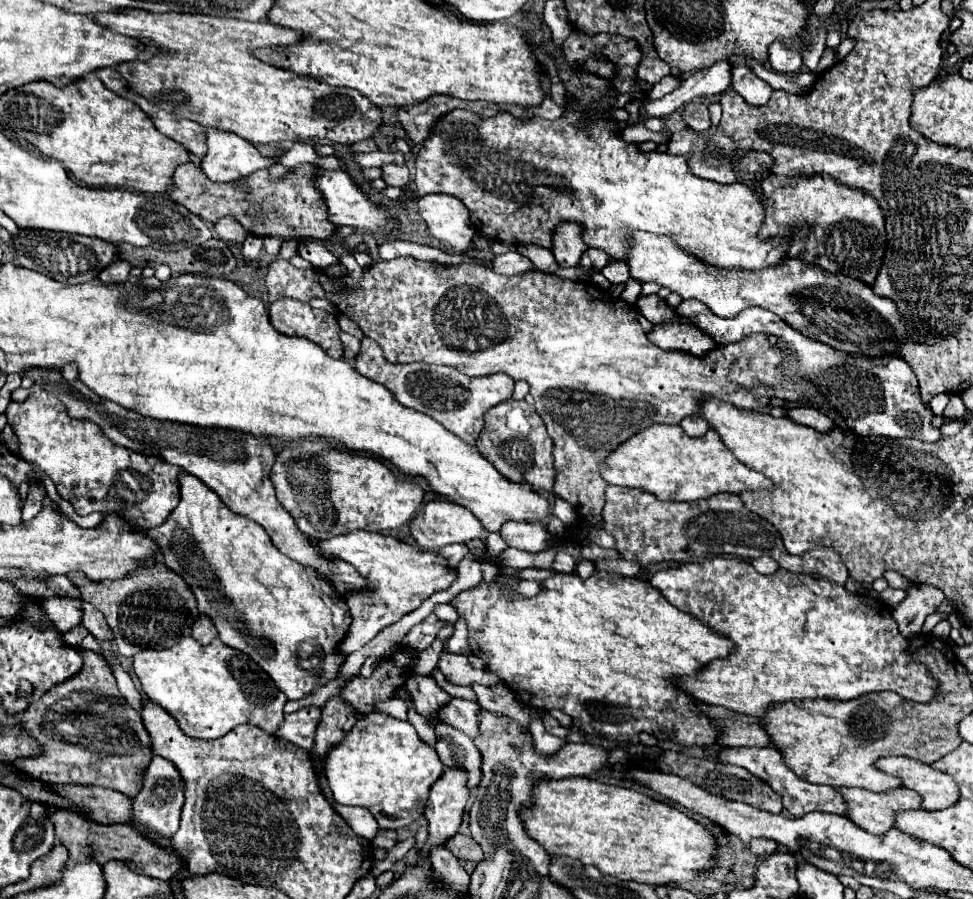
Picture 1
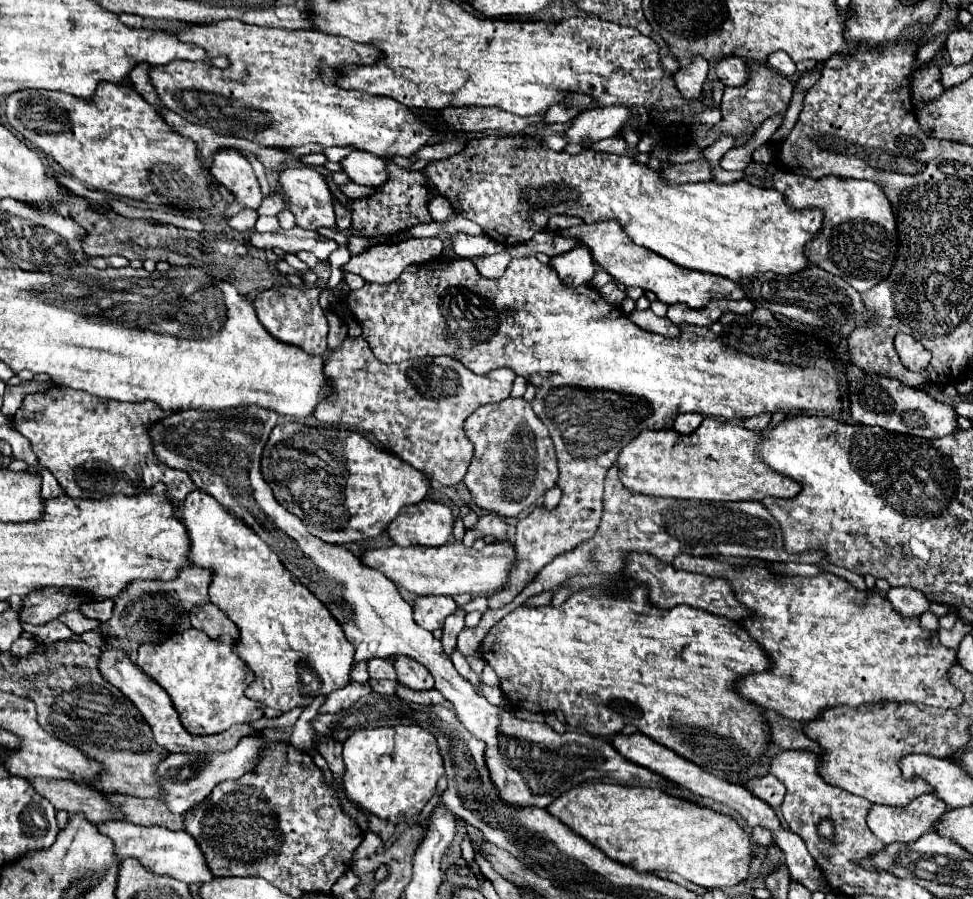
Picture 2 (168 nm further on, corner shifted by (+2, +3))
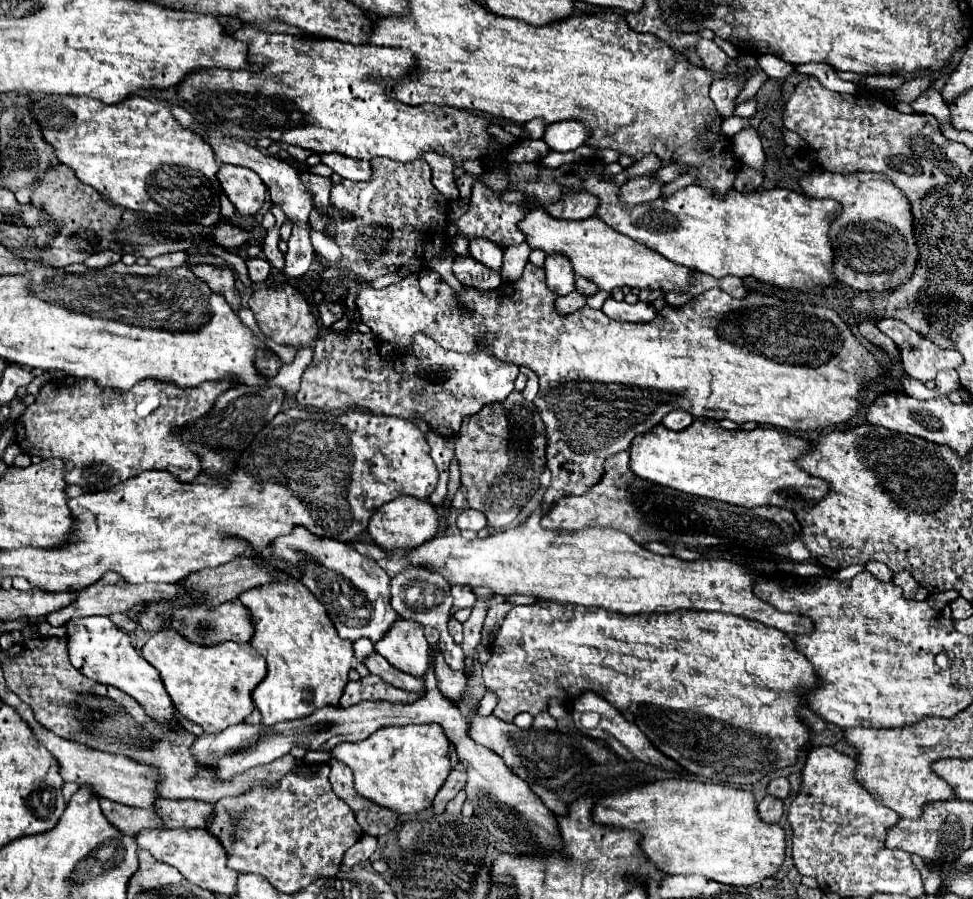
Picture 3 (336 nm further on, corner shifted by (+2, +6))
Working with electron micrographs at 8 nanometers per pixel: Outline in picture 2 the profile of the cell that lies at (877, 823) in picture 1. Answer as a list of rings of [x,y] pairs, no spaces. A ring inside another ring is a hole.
[[[934,795],[916,797],[906,807],[872,805],[866,815],[870,831],[884,843],[912,843],[922,833],[928,833],[938,817],[946,811],[946,805]]]

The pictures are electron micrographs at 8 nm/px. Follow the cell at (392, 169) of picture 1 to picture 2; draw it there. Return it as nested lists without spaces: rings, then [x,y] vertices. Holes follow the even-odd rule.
[[[354,151],[344,161],[342,167],[346,175],[366,187],[382,187],[386,183],[386,161],[382,157],[374,157],[372,153]]]

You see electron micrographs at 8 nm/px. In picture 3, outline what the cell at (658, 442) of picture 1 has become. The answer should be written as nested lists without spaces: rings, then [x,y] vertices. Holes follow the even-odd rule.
[[[696,418],[690,428],[684,428],[680,432],[668,430],[662,424],[658,424],[652,430],[638,434],[638,438],[634,438],[630,446],[630,468],[640,478],[646,478],[650,482],[656,482],[668,488],[676,488],[692,496],[712,498],[712,500],[728,502],[734,506],[746,506],[746,508],[778,506],[790,512],[800,512],[818,504],[818,500],[822,500],[830,492],[830,484],[826,480],[810,476],[798,466],[798,458],[806,454],[810,448],[812,448],[810,442],[804,440],[802,436],[796,436],[792,432],[784,432],[778,428],[754,428],[750,432],[724,430],[714,420]]]

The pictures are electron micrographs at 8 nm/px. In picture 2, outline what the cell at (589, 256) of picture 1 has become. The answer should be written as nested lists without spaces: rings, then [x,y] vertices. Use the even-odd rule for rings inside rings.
[[[578,245],[576,249],[564,255],[552,257],[550,265],[556,269],[562,281],[570,287],[588,285],[596,273],[594,257],[590,257],[590,249],[586,249],[586,245]]]

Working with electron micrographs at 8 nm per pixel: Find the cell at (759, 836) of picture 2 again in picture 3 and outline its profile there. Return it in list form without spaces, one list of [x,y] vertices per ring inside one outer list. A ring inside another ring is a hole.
[[[766,794],[758,804],[758,812],[764,822],[778,822],[784,814],[784,802],[780,798],[772,798],[770,794]]]

